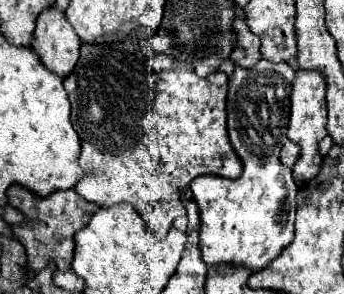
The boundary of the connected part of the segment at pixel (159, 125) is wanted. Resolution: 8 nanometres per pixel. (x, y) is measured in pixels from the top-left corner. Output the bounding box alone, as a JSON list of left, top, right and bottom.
[63,39,241,237]

